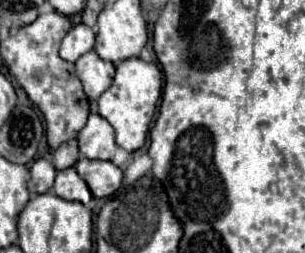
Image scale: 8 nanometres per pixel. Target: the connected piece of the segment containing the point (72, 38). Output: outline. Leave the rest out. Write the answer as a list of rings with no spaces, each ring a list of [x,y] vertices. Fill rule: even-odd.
[[[79,23],[79,25],[71,27],[71,31],[65,35],[65,39],[61,43],[61,49],[59,49],[59,55],[65,61],[75,63],[81,55],[91,51],[93,45],[95,45],[95,31],[87,25]]]

